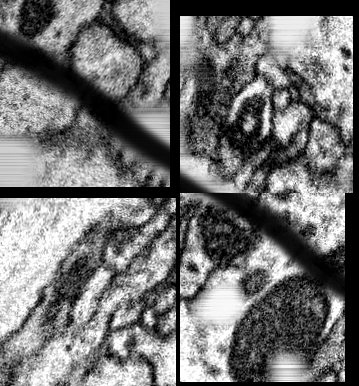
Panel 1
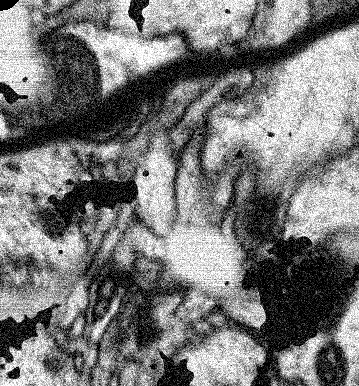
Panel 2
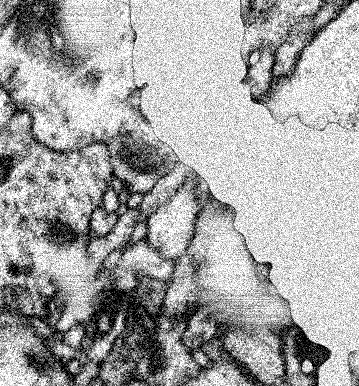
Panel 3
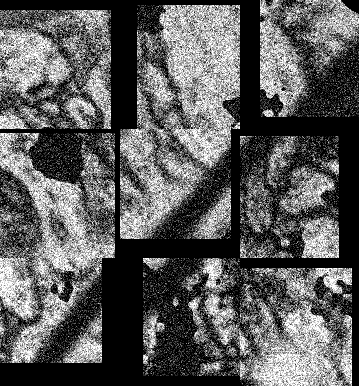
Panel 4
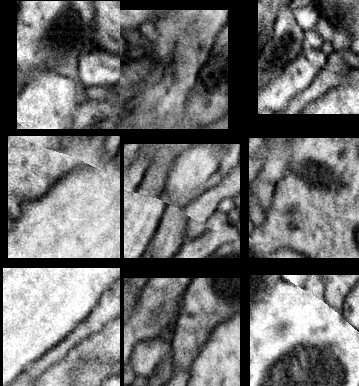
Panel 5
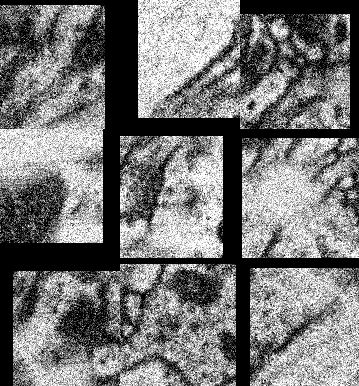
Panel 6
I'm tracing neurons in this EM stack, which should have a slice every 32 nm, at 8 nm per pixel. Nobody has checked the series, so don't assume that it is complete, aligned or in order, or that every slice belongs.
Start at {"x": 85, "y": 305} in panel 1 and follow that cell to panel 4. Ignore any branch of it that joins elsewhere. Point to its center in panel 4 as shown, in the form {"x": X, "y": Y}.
{"x": 159, "y": 97}

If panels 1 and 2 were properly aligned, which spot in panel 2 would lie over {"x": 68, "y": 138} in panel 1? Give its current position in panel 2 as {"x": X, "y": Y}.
{"x": 307, "y": 160}

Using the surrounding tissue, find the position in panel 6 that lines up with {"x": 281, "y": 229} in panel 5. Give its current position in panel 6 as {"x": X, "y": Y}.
{"x": 150, "y": 339}

